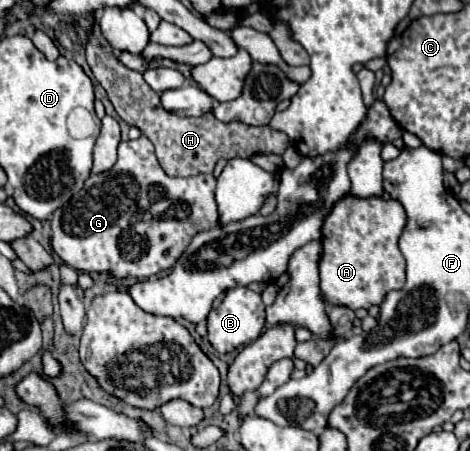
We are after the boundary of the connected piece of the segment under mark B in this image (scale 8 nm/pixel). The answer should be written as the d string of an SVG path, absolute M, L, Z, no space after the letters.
M232 288L224 294L222 302L206 318L208 342L214 346L216 352L228 354L254 342L262 334L264 324L266 324L266 318L264 318L264 304L260 294L252 292L250 288Z

